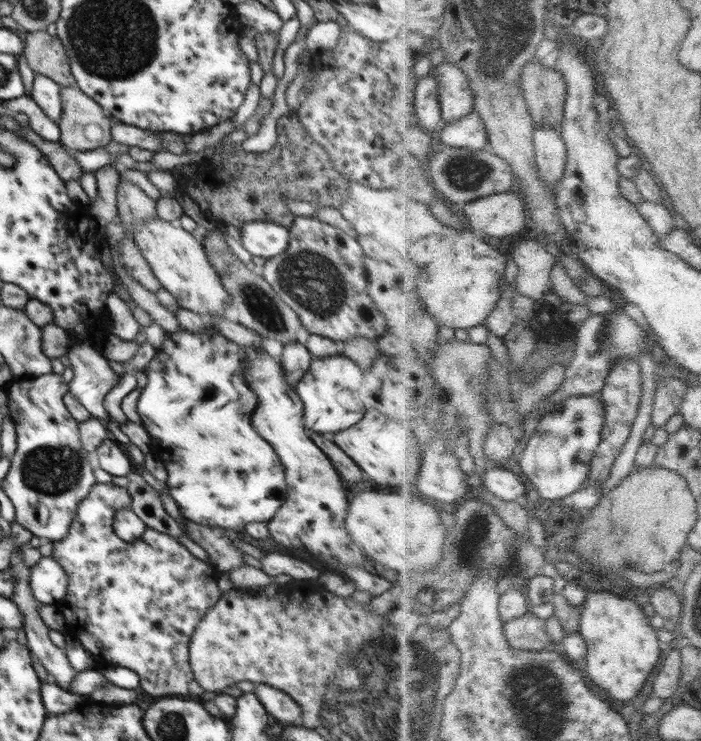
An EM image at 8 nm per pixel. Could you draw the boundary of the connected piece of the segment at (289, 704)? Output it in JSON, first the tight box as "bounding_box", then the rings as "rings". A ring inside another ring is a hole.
{"bounding_box":[253,684,301,725],"rings":[[[266,684],[256,685],[253,693],[260,699],[270,716],[277,718],[280,722],[286,722],[288,725],[300,722],[301,708],[289,694]]]}

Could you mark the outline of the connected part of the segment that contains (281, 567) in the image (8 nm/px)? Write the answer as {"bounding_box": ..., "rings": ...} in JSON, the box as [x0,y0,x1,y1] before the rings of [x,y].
{"bounding_box":[260,552,320,580],"rings":[[[268,552],[260,560],[262,570],[270,576],[280,576],[288,574],[293,580],[317,580],[320,573],[317,568],[312,567],[310,562],[295,555],[284,555],[281,553]]]}

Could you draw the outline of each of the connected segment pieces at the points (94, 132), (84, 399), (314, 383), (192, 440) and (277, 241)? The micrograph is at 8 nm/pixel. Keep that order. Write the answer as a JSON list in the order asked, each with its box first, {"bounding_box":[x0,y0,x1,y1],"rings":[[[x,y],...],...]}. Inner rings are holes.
[{"bounding_box":[59,86,111,152],"rings":[[[74,86],[61,87],[62,116],[60,124],[59,143],[66,148],[87,152],[108,145],[111,140],[111,116],[101,104],[98,104],[84,91],[74,89]]]},{"bounding_box":[66,337,121,420],"rings":[[[84,337],[72,338],[73,343],[66,354],[73,368],[74,377],[69,382],[69,393],[96,418],[108,420],[106,408],[104,408],[104,396],[114,388],[121,379],[108,365],[108,359],[101,353],[99,347],[93,341]]]},{"bounding_box":[294,354,365,433],"rings":[[[342,354],[313,359],[306,374],[294,388],[304,406],[305,428],[320,433],[338,432],[354,426],[364,416],[364,404],[358,400],[358,396],[363,396],[358,394],[362,372],[365,370]]]},{"bounding_box":[137,324,288,531],"rings":[[[207,324],[205,331],[190,332],[186,329],[178,329],[172,332],[165,331],[161,346],[156,349],[154,357],[142,370],[148,378],[148,383],[141,390],[137,410],[141,418],[141,424],[151,439],[150,452],[153,452],[160,458],[166,467],[168,474],[166,481],[167,488],[169,489],[170,496],[174,498],[174,502],[178,505],[183,518],[207,527],[220,527],[239,531],[245,530],[246,524],[254,521],[267,522],[284,504],[286,495],[288,494],[285,470],[279,456],[269,444],[266,444],[266,441],[257,432],[254,432],[255,428],[251,423],[254,410],[258,407],[258,400],[256,393],[248,386],[245,379],[247,360],[249,360],[249,352],[247,350],[239,344],[228,340],[214,327]]]},{"bounding_box":[240,221,289,260],"rings":[[[247,221],[240,228],[242,245],[250,255],[268,260],[288,248],[289,229],[275,221]]]}]

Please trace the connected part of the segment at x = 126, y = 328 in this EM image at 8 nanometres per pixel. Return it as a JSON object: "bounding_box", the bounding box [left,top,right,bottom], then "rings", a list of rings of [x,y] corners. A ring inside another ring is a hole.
{"bounding_box":[106,293,142,341],"rings":[[[111,293],[107,298],[106,306],[111,334],[118,336],[122,340],[133,341],[142,329],[142,326],[136,321],[126,302],[120,299],[118,295]]]}

